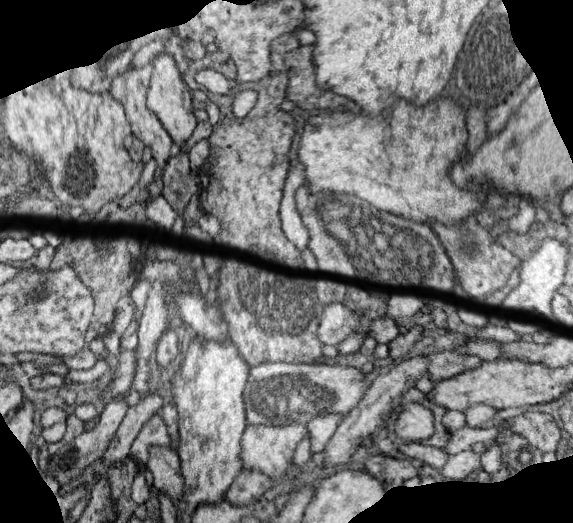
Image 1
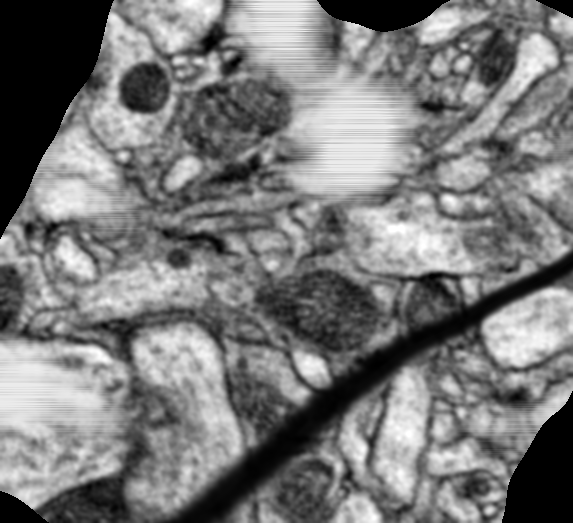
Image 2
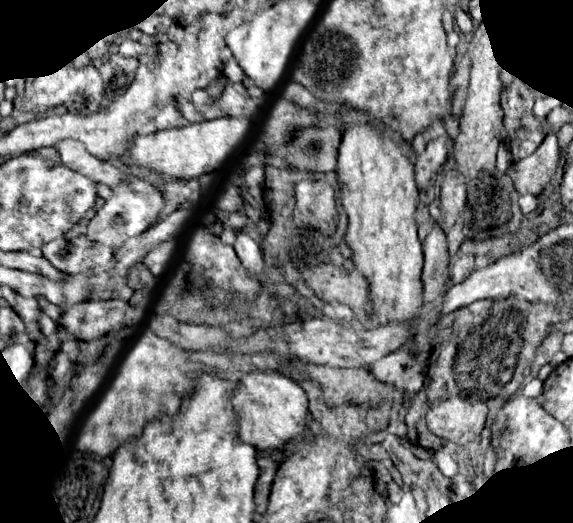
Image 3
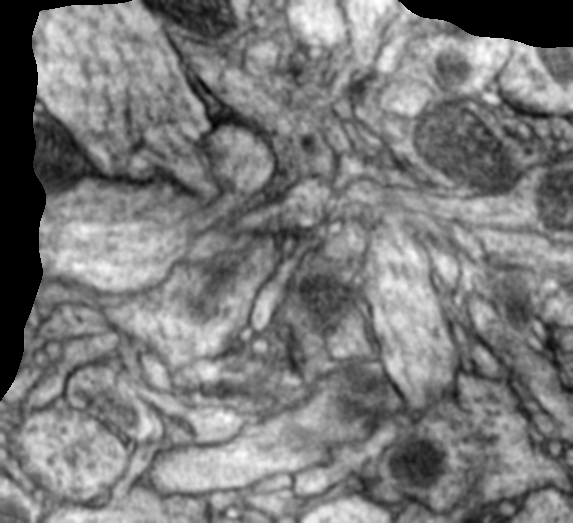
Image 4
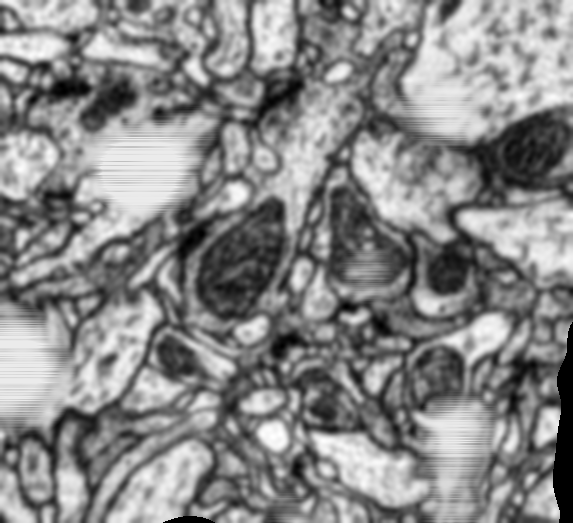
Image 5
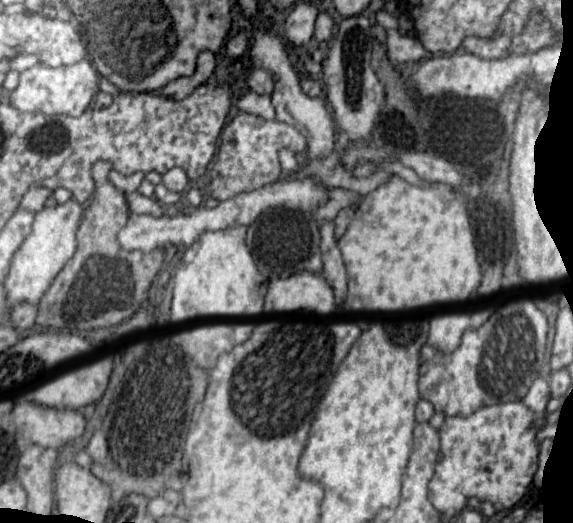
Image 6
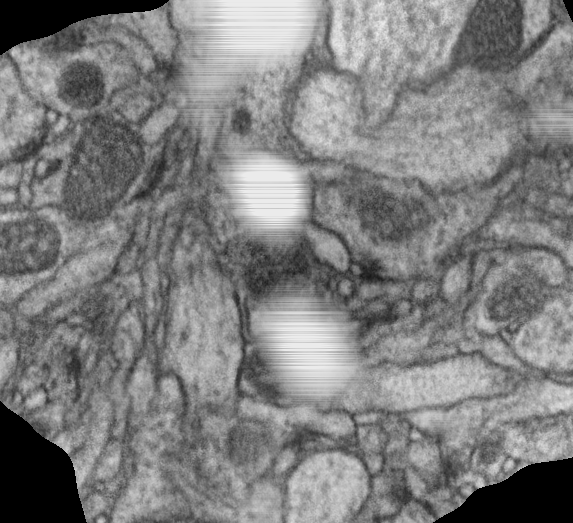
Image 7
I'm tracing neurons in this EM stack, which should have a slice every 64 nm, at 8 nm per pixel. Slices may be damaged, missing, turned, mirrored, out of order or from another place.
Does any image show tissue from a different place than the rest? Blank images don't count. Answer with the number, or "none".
6

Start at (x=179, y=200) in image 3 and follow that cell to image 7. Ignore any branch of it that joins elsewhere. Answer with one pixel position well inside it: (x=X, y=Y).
(x=432, y=354)

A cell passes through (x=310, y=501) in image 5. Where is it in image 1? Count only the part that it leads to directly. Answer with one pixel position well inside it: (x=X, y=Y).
(x=492, y=458)

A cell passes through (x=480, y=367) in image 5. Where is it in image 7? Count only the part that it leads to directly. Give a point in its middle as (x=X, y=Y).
(x=551, y=269)

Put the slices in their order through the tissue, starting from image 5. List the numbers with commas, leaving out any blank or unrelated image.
5, 1, 2, 7, 4, 3

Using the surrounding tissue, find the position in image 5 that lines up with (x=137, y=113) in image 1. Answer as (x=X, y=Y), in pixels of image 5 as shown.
(x=230, y=4)

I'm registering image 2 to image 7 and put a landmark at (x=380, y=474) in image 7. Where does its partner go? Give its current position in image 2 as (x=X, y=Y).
(x=502, y=379)

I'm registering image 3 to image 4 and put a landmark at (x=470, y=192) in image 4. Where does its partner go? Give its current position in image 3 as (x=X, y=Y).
(x=482, y=303)

